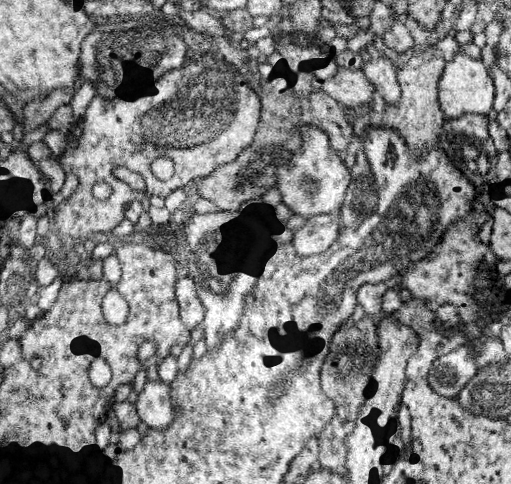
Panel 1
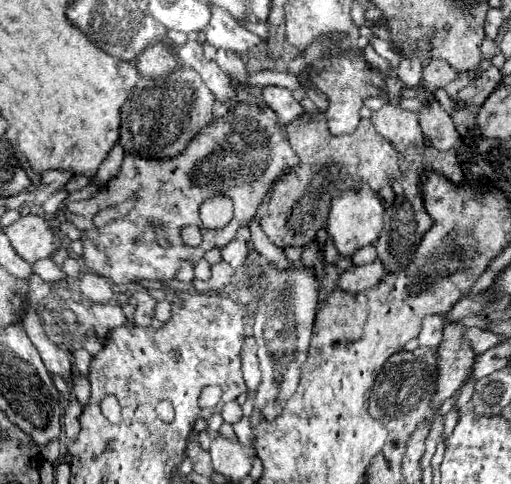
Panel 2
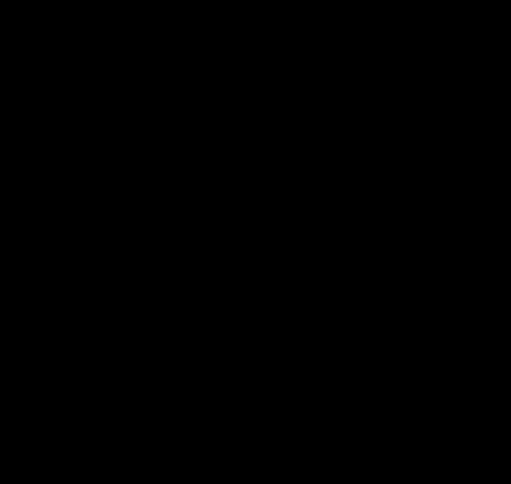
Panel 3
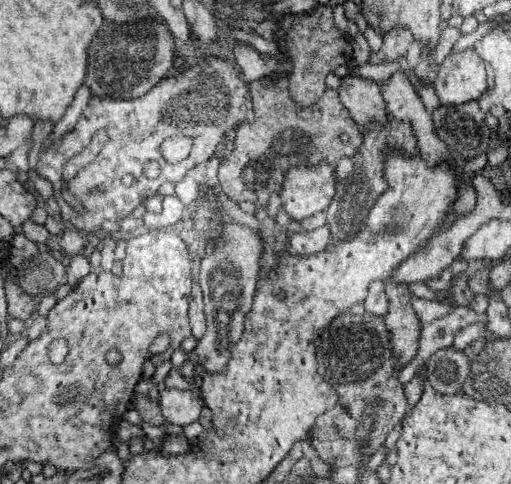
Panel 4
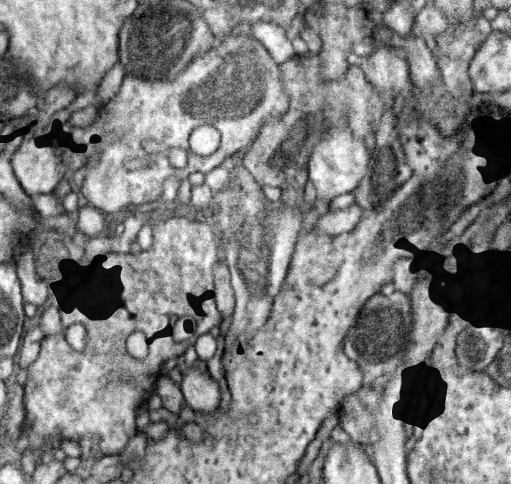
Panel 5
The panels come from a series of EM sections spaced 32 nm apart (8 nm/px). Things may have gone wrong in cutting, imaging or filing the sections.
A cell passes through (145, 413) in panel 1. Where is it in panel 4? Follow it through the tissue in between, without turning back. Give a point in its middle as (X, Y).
(181, 407)

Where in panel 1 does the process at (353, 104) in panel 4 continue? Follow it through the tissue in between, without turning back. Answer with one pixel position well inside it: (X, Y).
(351, 87)

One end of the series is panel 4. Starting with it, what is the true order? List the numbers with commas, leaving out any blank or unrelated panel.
4, 2, 5, 1

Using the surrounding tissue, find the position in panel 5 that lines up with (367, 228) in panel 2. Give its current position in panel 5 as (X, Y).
(347, 178)

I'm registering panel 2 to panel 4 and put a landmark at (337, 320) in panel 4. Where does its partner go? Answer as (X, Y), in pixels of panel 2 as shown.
(389, 359)

